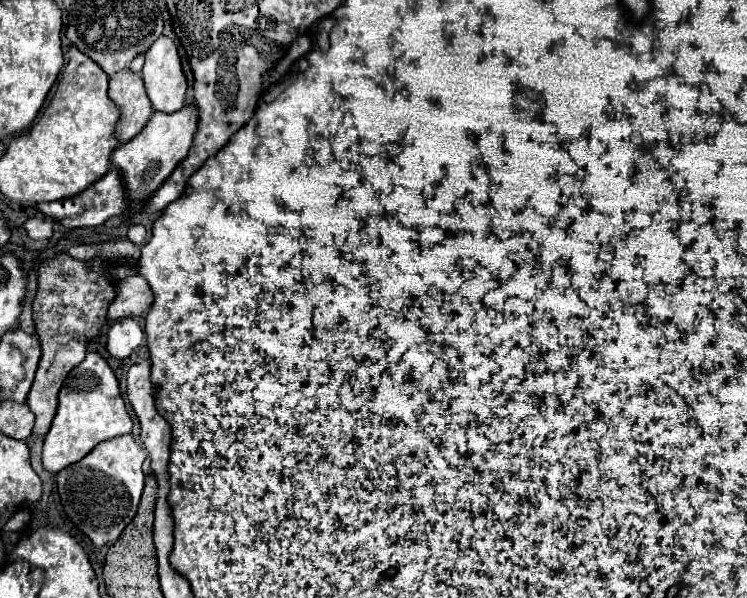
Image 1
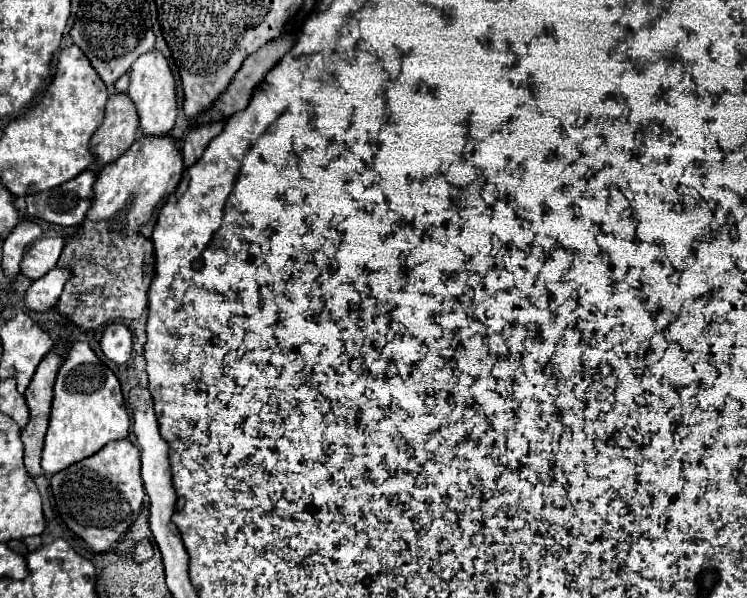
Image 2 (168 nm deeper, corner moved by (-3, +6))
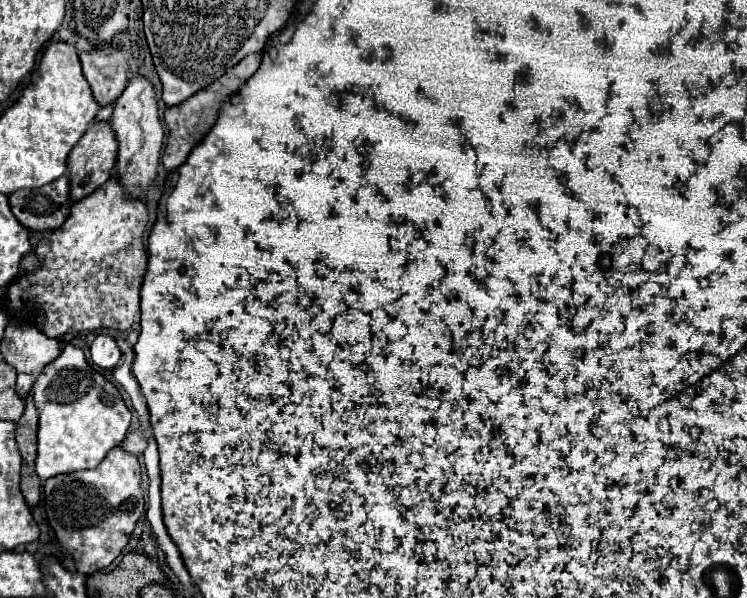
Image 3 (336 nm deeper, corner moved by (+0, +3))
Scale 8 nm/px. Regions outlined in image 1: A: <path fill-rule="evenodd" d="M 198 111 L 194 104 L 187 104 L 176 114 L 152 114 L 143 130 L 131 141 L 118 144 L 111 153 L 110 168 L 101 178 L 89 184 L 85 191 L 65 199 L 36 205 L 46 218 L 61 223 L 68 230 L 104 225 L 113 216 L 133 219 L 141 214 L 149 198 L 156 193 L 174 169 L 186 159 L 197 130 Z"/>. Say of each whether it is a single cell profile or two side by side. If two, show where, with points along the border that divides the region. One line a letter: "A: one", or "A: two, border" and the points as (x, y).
A: two, border (110, 166), (113, 166), (119, 172), (119, 179), (124, 188), (126, 207), (122, 215)

